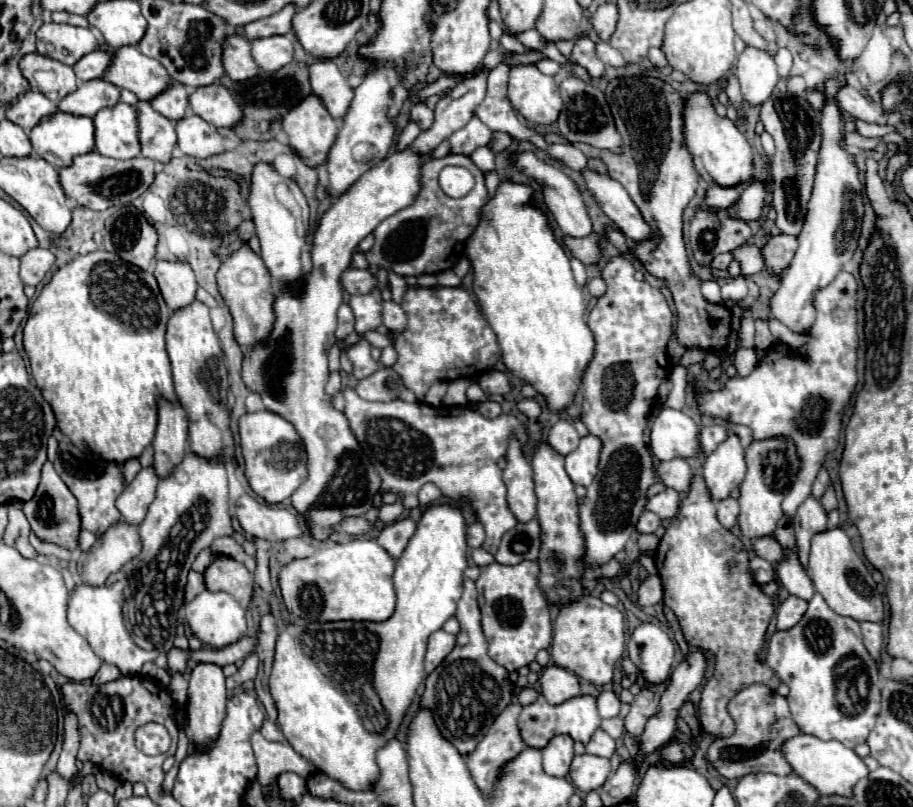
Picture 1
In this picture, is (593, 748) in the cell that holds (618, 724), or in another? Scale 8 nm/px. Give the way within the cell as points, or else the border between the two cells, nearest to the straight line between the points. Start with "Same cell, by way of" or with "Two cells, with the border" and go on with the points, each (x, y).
Two cells, with the border (600, 728), (606, 731), (606, 733), (608, 733), (608, 735), (610, 735), (610, 737), (612, 737), (612, 739), (615, 739), (617, 742)

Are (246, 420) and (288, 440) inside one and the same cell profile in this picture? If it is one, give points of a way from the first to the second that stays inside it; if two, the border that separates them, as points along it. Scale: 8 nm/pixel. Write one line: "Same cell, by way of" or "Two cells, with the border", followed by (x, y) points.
Same cell, by way of (270, 425)

